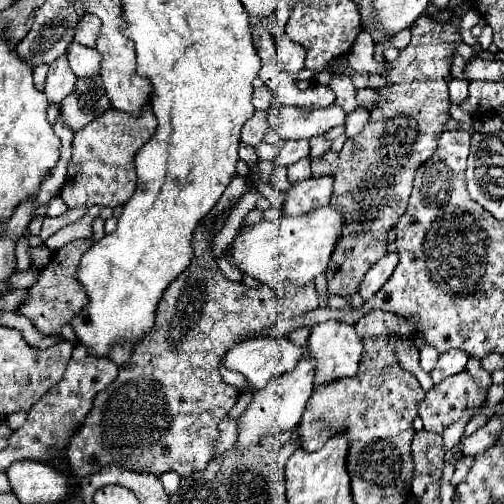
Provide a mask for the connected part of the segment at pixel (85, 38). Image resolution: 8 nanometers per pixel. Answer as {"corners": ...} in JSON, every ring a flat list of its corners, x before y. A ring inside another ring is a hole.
{"corners":[[89,14,83,16,83,18,79,20,79,24,77,24,77,30,75,30,75,42,93,48,99,28,101,28,101,24,99,24,97,18,91,18]]}

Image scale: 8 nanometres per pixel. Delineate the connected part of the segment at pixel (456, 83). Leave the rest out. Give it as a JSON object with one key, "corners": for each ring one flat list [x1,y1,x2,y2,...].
{"corners":[[453,78,449,82,449,96,451,96,453,104,459,104,461,100,465,100,465,96,467,96,467,80]]}

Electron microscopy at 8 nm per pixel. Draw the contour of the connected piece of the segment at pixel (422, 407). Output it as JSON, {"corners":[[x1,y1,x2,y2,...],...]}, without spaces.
{"corners":[[459,372,445,378,441,384,435,384,427,392,419,404,419,416,425,430,441,434,451,422,461,418,463,410,471,408,477,412,485,398,487,392,479,392,477,384,473,384,473,378,467,372]]}

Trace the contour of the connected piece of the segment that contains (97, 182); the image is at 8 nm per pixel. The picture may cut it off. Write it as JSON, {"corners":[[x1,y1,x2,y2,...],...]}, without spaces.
{"corners":[[151,106,139,110,137,116,109,108,97,120,87,124,75,134,73,140,73,156,67,168,67,180,61,188,61,198,69,208,77,206,121,206,131,198,135,188,135,164,133,158,143,142,147,142,155,132,155,116]]}

